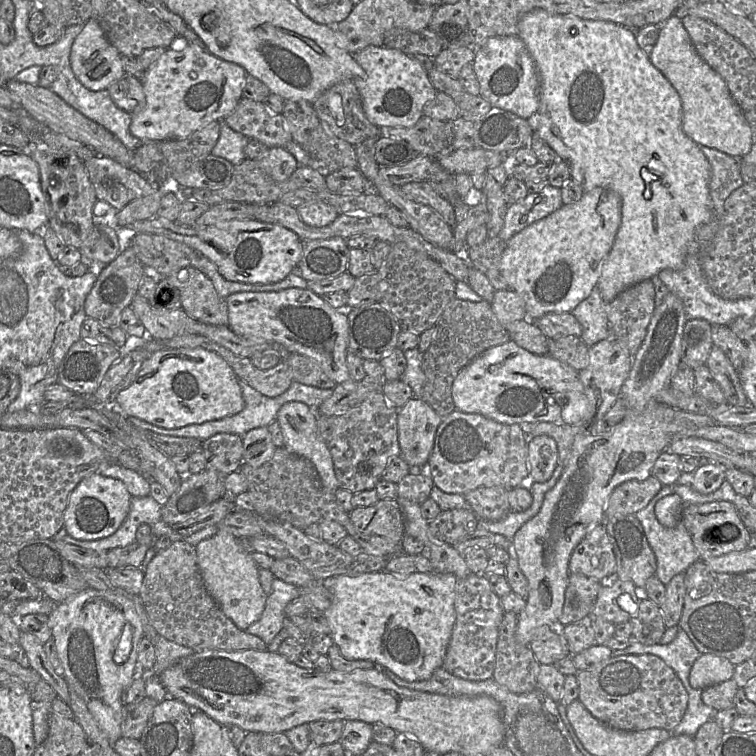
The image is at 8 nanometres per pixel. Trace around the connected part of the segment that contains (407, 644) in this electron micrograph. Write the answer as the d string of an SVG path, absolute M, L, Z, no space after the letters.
M383 570L356 576L336 576L327 581L332 593L332 602L324 612L330 627L329 635L348 660L372 661L409 682L427 680L437 668L443 666L456 621L457 583L454 574L434 572L402 575Z

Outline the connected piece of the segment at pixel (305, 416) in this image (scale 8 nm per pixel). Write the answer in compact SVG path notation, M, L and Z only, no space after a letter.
M288 402L279 409L276 421L281 427L284 440L283 447L296 455L310 460L318 472L323 487L329 491L336 491L339 485L334 473L332 457L327 442L318 436L316 425L316 413L318 411L316 408L309 407L302 402Z

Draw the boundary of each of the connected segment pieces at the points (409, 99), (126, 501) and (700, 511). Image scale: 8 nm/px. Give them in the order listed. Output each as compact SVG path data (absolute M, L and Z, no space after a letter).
M368 46L354 55L367 78L353 79L367 119L377 127L411 128L424 115L424 107L432 101L437 90L428 72L411 56L384 46Z
M91 473L73 489L64 511L67 533L79 540L97 540L112 535L121 526L130 511L132 495L119 479Z
M728 501L684 505L681 522L688 530L700 560L745 550L752 536L739 517L734 503Z

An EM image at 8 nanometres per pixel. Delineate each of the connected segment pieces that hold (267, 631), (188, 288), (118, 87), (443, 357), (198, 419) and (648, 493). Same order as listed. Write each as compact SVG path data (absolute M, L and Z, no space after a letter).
M274 577L271 592L267 596L260 619L250 625L245 632L258 636L266 645L269 645L283 628L286 617L285 607L298 595L299 589L295 585Z
M144 266L144 275L155 276L179 289L181 308L196 321L228 326L228 309L225 300L219 297L211 280L198 268L190 266L169 276L158 276L156 271Z
M125 74L112 83L108 91L113 102L122 110L137 113L145 105L145 93L141 77Z
M454 298L445 307L435 324L436 332L428 349L423 353L422 370L425 383L422 400L444 418L456 407L452 398L452 384L458 373L485 350L506 343L511 339L492 311L489 302L472 302Z
M165 348L150 354L134 381L120 391L116 401L125 416L136 417L155 426L175 429L235 415L245 407L242 391L230 365L219 355L203 348Z
M653 476L644 481L630 480L617 486L605 507L605 520L614 516L635 515L645 508L662 489L663 484Z

